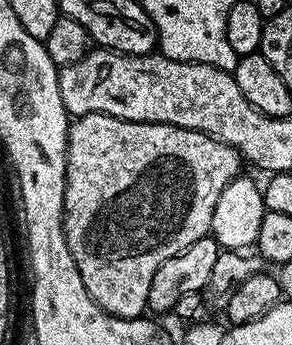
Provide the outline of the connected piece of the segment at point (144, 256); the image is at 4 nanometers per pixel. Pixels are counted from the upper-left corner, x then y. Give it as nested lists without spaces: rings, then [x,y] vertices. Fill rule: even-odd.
[[[102,113],[83,115],[70,124],[67,163],[65,164],[63,231],[67,239],[67,247],[71,251],[71,259],[75,259],[75,267],[79,267],[83,287],[87,287],[91,299],[95,299],[95,303],[100,309],[106,309],[113,317],[139,317],[146,312],[149,304],[147,291],[151,291],[151,279],[155,275],[155,271],[163,263],[167,263],[167,259],[179,255],[187,247],[191,247],[191,243],[210,236],[213,228],[215,203],[219,203],[219,195],[223,195],[223,187],[227,187],[227,183],[231,183],[242,172],[241,165],[243,166],[243,158],[237,150],[211,135],[187,127],[124,121]]]

